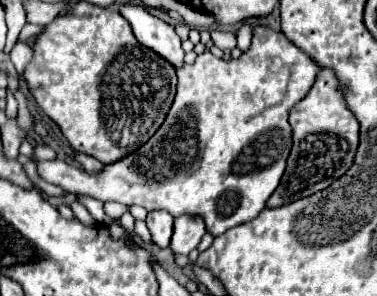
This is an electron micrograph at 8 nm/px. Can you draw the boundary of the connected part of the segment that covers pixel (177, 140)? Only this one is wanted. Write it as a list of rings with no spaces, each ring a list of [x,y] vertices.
[[[256,28],[252,46],[240,60],[224,62],[206,50],[192,66],[184,64],[184,68],[180,68],[174,104],[160,130],[140,150],[118,164],[106,166],[104,172],[96,176],[90,176],[62,160],[38,162],[38,176],[70,194],[86,194],[102,202],[120,202],[126,206],[138,204],[146,210],[166,210],[174,218],[184,214],[200,216],[206,224],[206,232],[220,236],[226,230],[256,218],[270,194],[276,190],[292,146],[288,110],[312,88],[318,70],[316,62],[296,48],[282,32]]]

